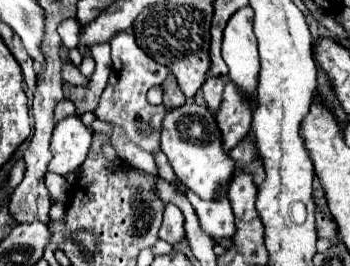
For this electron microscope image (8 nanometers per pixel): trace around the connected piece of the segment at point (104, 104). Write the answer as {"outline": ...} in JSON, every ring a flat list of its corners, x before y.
{"outline":[[121,32,121,36,115,36,111,40,111,58,113,58,111,76,109,76,109,82,107,82,103,94,101,94,99,106,95,108,93,114,101,122,113,122,113,124,125,128,129,140,133,140,143,150,153,154,159,150,161,120,165,116,165,108,151,106,147,102,145,94,151,86,161,84,165,80,165,76,169,74,169,70,163,64,157,64,149,56,145,56,145,52,141,52,141,48,135,44,133,34,127,34,127,32]]}

